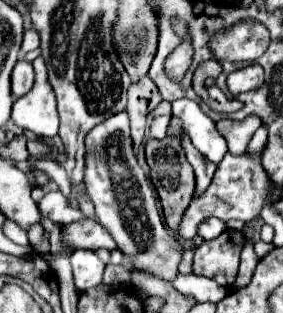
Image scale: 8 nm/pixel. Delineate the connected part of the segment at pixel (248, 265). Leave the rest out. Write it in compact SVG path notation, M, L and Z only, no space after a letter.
M247 240L243 246L243 252L241 252L241 268L239 268L239 276L235 280L235 288L243 288L251 282L251 276L255 272L257 262L259 262L259 256L253 250L253 242Z

